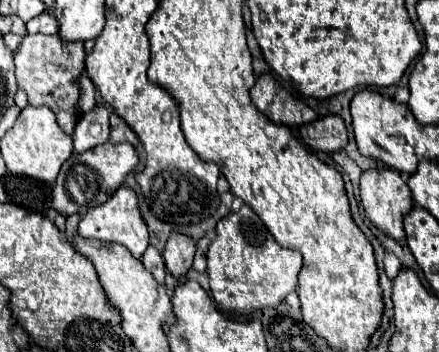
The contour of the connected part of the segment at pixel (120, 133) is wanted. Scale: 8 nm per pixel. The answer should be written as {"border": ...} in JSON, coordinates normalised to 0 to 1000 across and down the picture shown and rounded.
{"border":[[[257,315],[253,332],[248,332],[248,355],[253,355],[253,384],[248,384],[248,401],[253,406],[298,406],[303,418],[317,412],[317,395],[308,389],[303,395],[303,372],[294,366],[294,355],[285,344],[271,338],[271,327]]]}

